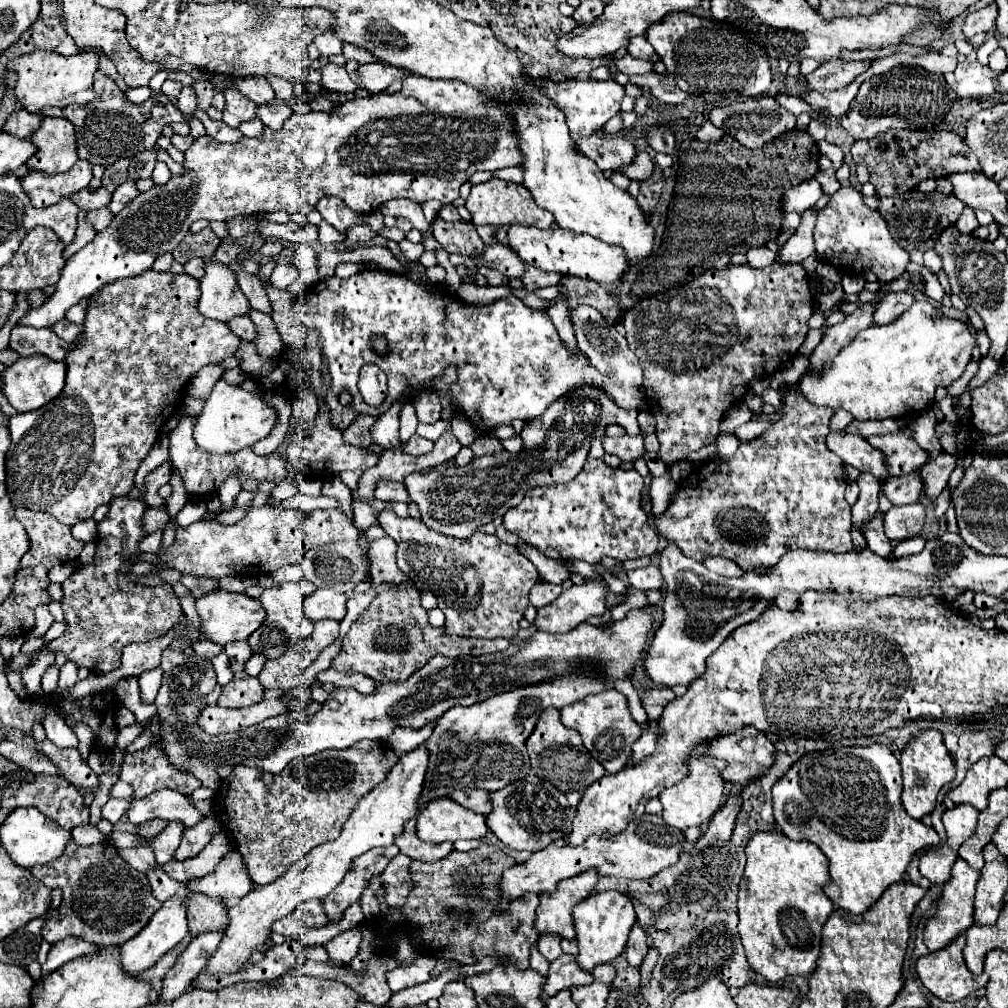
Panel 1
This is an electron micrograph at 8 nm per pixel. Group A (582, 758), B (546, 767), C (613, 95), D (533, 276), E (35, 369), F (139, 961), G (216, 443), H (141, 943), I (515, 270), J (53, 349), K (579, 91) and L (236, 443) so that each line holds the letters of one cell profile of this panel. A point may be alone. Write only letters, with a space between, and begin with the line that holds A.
A B
C K
D
E
F H
G L
I
J

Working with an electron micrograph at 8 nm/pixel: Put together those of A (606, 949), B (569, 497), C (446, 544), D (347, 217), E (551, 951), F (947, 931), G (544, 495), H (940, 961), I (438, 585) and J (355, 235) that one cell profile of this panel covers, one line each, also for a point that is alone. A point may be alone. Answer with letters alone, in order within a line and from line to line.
A
B G
C I
D
E
F
H
J

